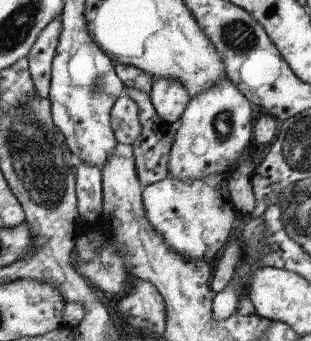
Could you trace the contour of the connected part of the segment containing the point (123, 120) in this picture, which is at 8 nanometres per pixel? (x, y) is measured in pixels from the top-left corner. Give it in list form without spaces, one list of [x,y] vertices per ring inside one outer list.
[[[125,94],[119,96],[110,113],[110,122],[118,143],[133,146],[133,142],[139,138],[141,124],[138,115],[137,104]]]

